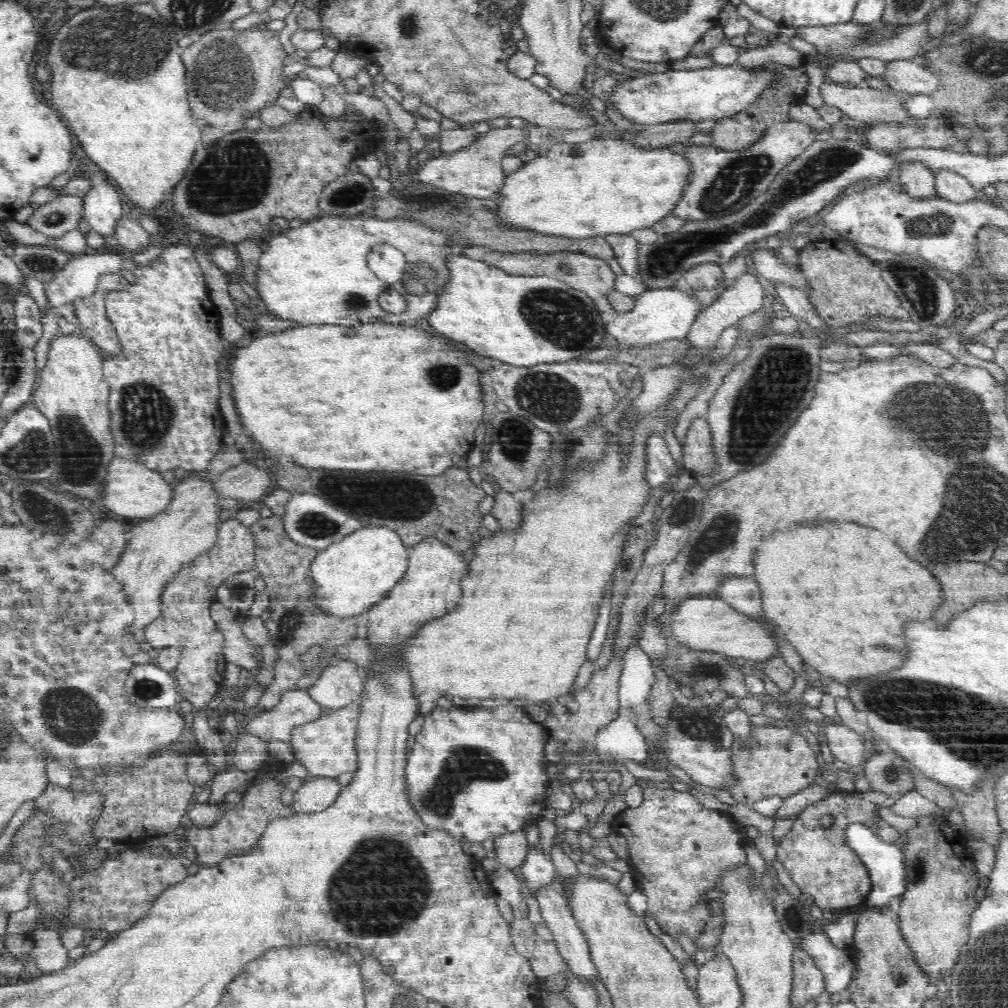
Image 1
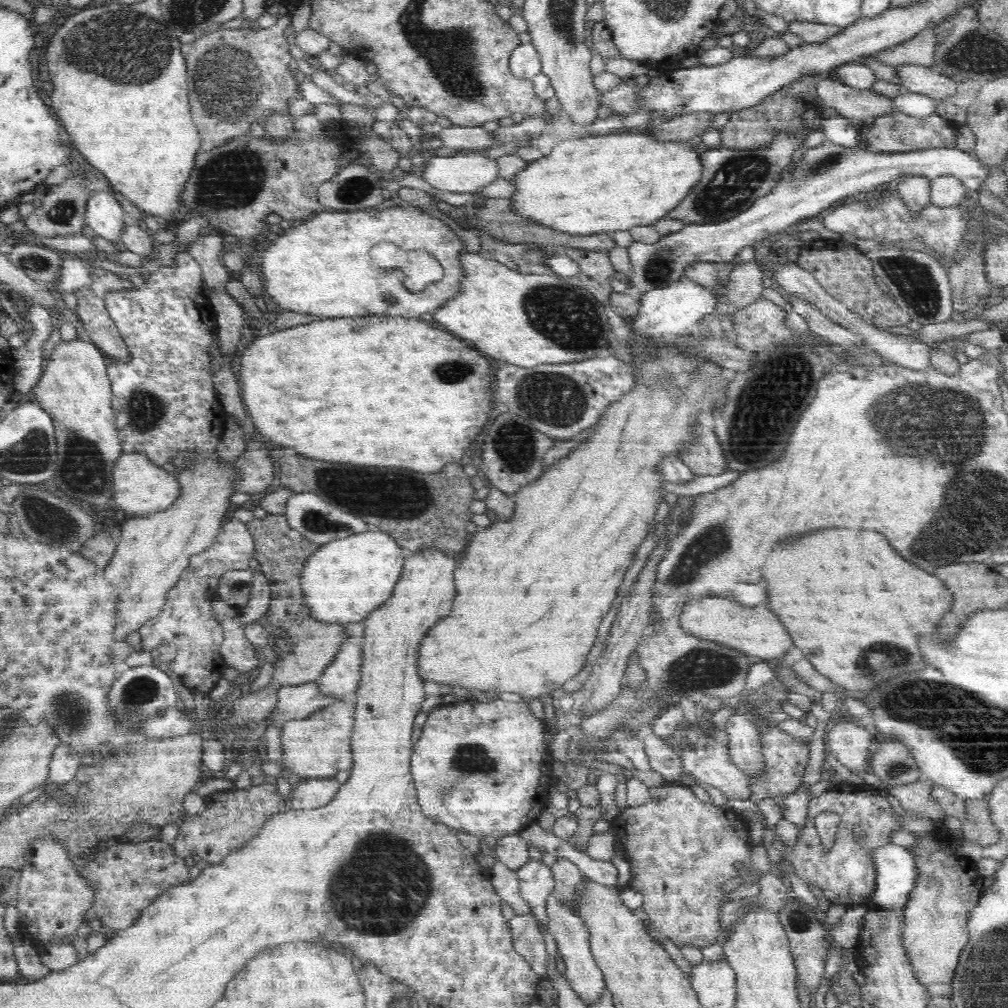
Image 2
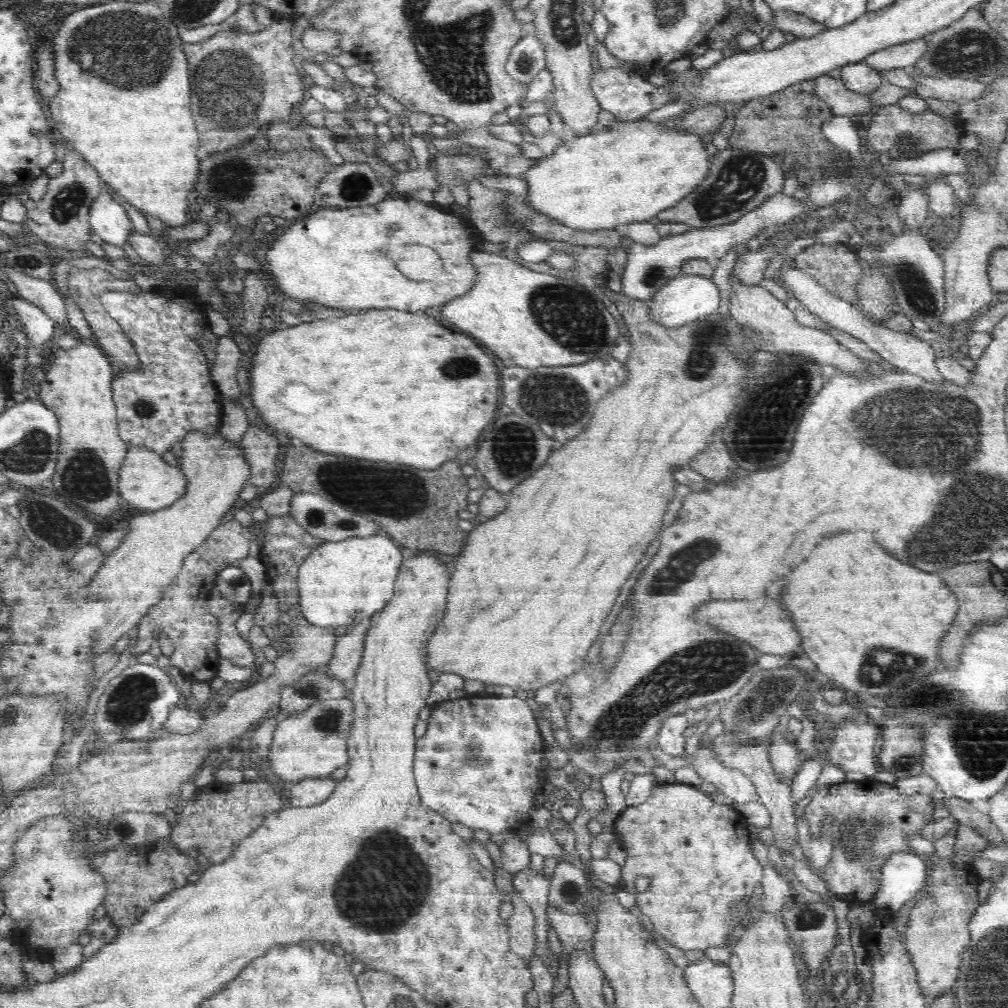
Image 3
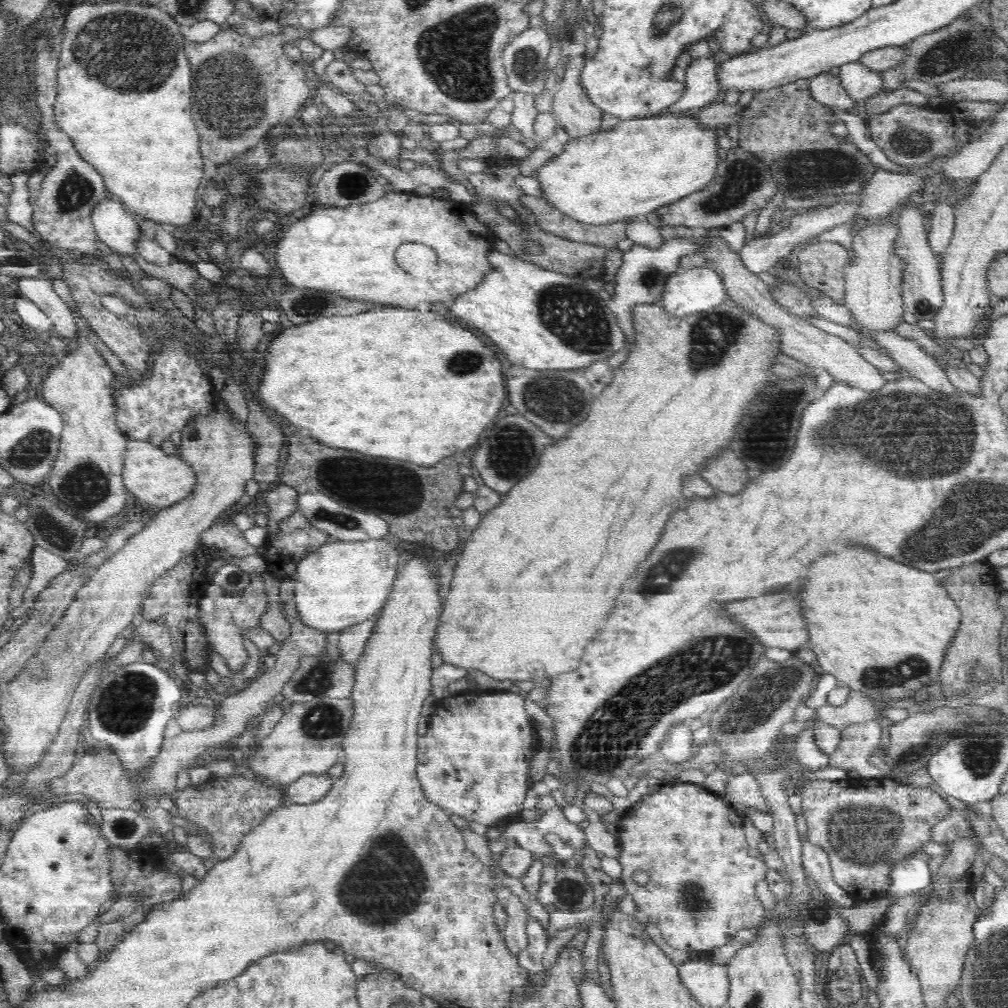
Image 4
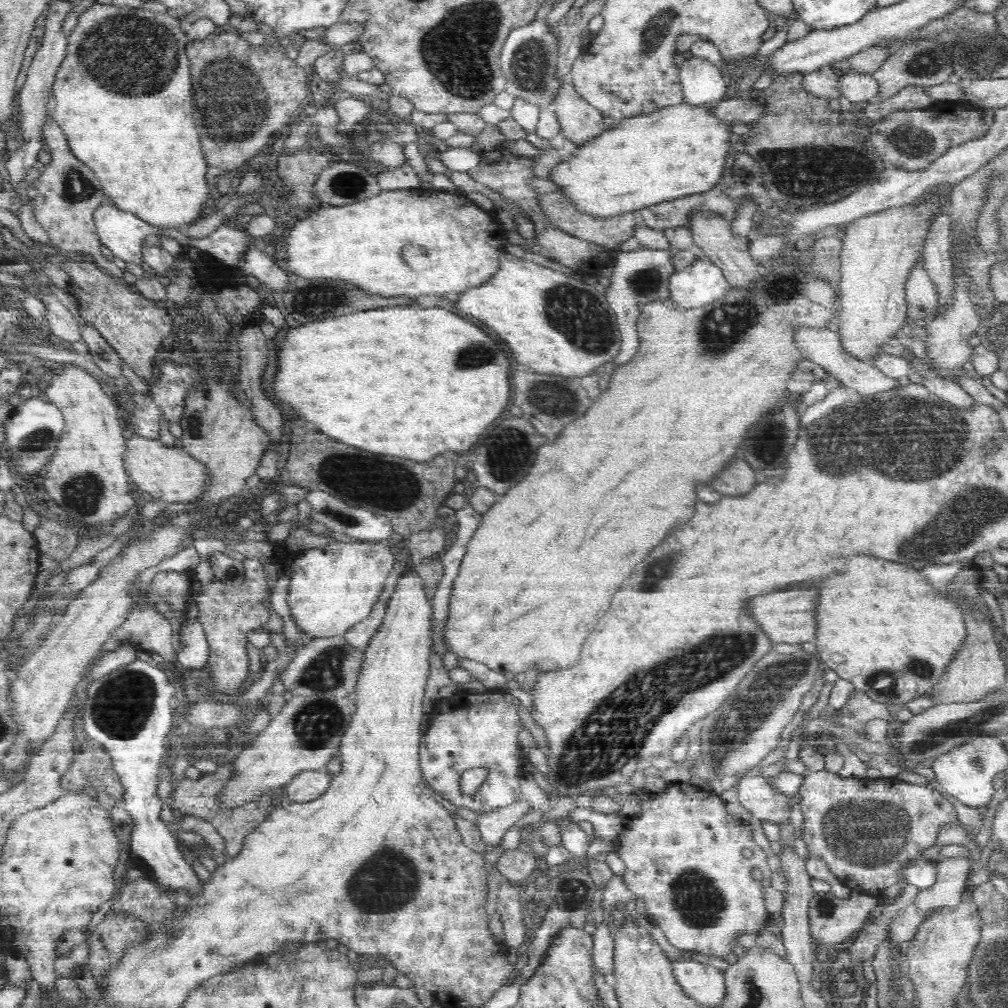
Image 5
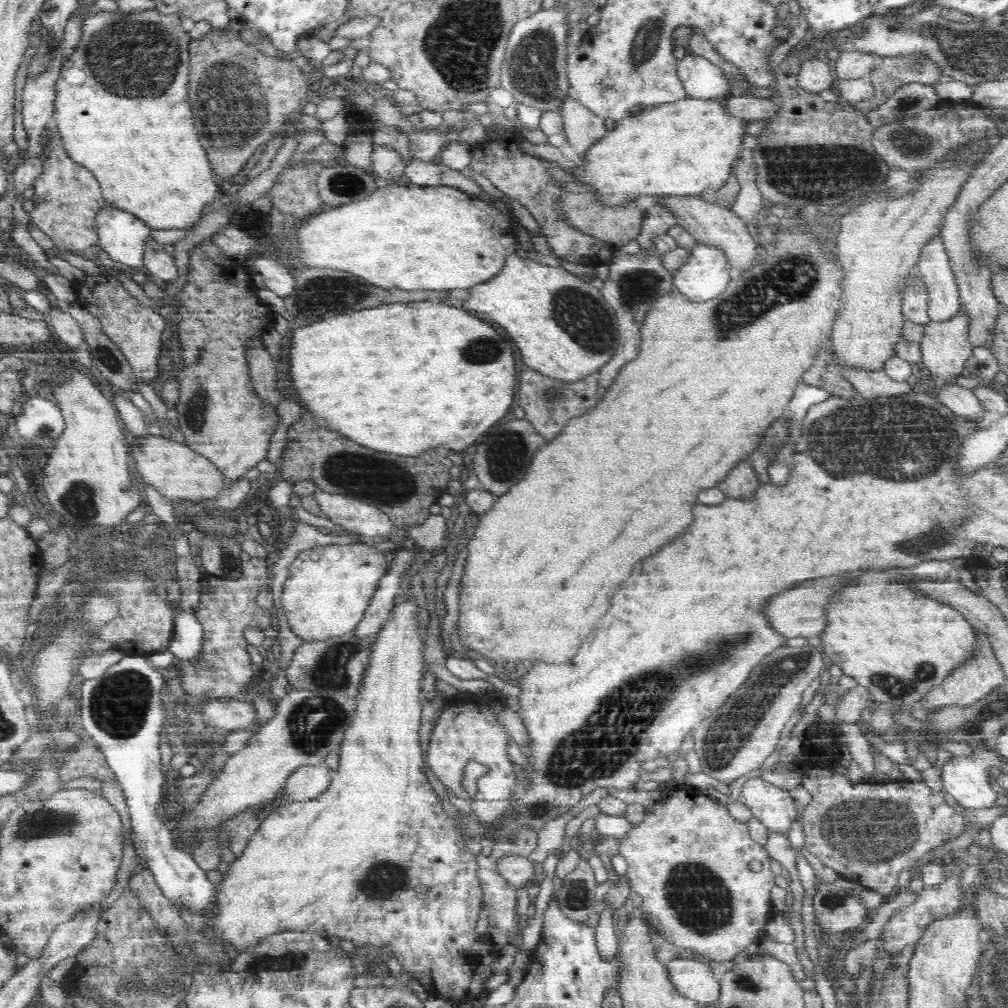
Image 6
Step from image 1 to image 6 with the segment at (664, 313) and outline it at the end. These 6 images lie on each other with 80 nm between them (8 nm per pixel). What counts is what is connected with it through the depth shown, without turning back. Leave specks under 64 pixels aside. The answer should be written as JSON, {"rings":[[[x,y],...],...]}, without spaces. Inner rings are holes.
{"rings":[[[702,242],[692,250],[690,260],[673,273],[674,292],[692,303],[707,302],[720,296],[734,275],[723,250]]]}

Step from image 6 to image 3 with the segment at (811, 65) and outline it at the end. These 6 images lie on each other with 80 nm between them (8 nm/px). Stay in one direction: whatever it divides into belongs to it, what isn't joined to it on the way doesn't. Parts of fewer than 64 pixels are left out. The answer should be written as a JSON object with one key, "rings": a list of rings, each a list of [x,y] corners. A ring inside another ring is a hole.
{"rings":[[[829,75],[818,76],[815,79],[815,94],[838,116],[861,116],[864,112],[876,108],[868,95],[851,92],[844,82]]]}

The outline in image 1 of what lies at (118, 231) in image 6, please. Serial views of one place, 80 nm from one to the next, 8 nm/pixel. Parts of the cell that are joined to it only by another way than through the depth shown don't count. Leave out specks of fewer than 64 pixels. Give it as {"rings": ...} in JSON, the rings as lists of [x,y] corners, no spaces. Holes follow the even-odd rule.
{"rings":[[[95,183],[83,198],[83,217],[98,234],[112,235],[127,206],[120,199],[116,185]]]}

